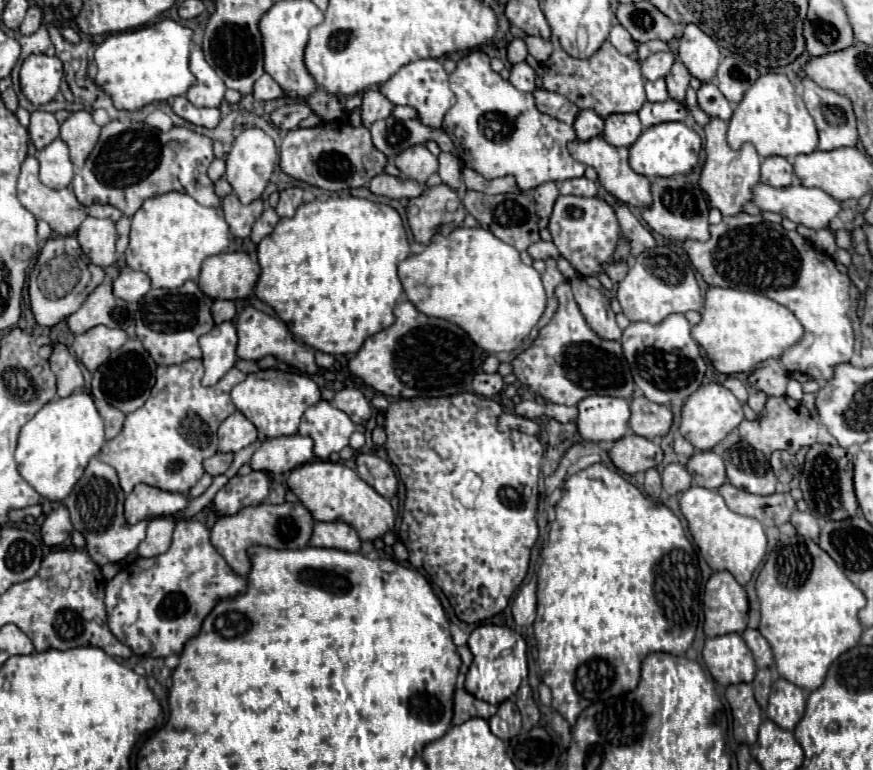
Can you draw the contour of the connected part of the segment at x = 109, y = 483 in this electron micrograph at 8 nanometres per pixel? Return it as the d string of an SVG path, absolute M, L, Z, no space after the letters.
M97 456L91 458L83 478L75 484L75 490L65 500L65 504L71 512L71 522L73 522L75 530L79 530L85 536L87 552L91 554L91 558L95 558L95 562L99 566L125 560L129 554L137 552L139 544L145 538L149 520L141 520L133 526L127 524L123 518L123 500L125 500L125 494L119 488L115 470L109 464L101 462Z

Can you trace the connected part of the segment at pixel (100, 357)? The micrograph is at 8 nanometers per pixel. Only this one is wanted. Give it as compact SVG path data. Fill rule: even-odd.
M95 326L79 336L75 336L73 348L77 358L85 364L89 372L95 372L111 352L119 350L127 342L127 332L121 328Z

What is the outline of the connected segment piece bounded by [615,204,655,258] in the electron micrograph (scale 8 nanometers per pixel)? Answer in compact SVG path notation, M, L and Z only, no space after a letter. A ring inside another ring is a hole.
M621 204L621 206L615 210L615 214L617 214L617 218L619 218L623 236L629 240L629 254L631 254L631 258L639 256L643 250L655 248L655 238L653 238L651 230L645 228L645 226L633 216L633 212L631 212L625 204Z

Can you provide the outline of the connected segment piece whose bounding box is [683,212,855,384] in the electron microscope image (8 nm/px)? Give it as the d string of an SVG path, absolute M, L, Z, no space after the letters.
M745 212L727 216L709 230L711 238L707 242L683 242L691 264L701 272L703 280L709 286L757 292L787 306L801 320L807 336L813 334L811 346L799 344L783 354L781 360L787 372L801 372L819 384L829 382L835 366L849 362L853 356L855 332L849 318L849 276L841 274L833 258L817 250L809 240L759 216Z

